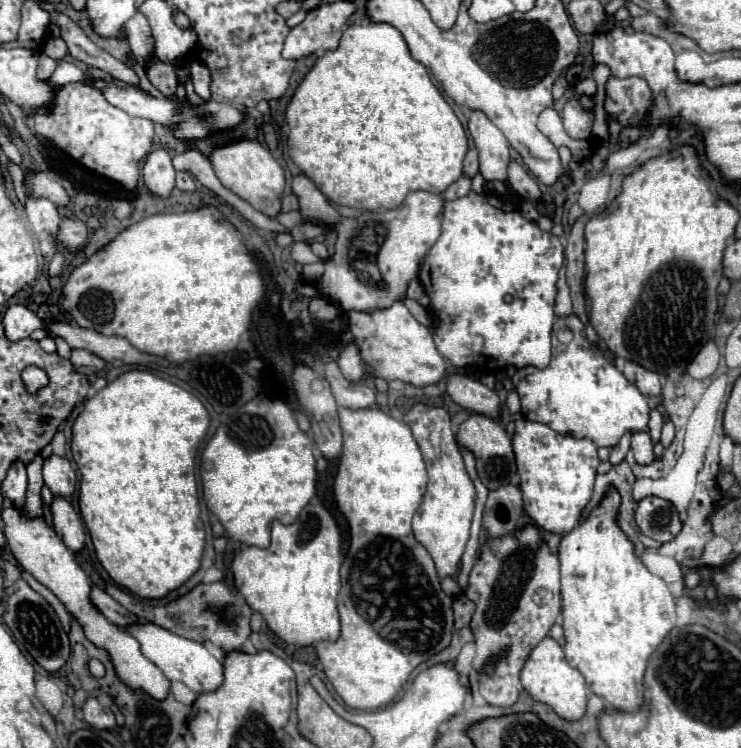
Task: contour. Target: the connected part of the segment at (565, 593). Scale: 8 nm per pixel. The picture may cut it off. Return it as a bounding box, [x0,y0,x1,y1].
[558,488,676,712]

